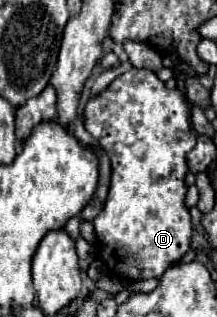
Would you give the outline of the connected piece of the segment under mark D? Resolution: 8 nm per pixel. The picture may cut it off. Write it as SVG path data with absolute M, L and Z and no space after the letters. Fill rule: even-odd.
M130 69L116 77L106 91L90 99L84 107L84 127L100 143L112 163L112 183L102 213L92 221L94 233L100 241L98 259L102 265L126 279L160 279L160 275L180 261L190 249L192 223L190 211L184 205L186 197L186 153L196 145L196 131L190 125L190 107L180 89L166 89L166 85L148 69Z

